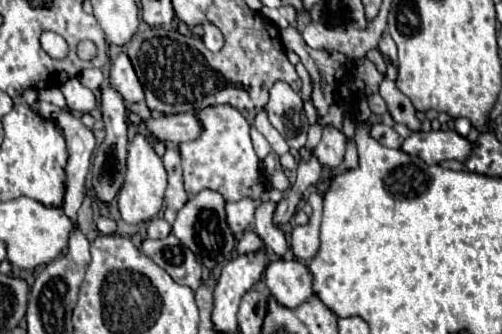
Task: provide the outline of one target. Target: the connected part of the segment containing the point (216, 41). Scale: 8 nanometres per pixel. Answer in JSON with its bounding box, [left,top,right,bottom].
[202,22,224,52]

